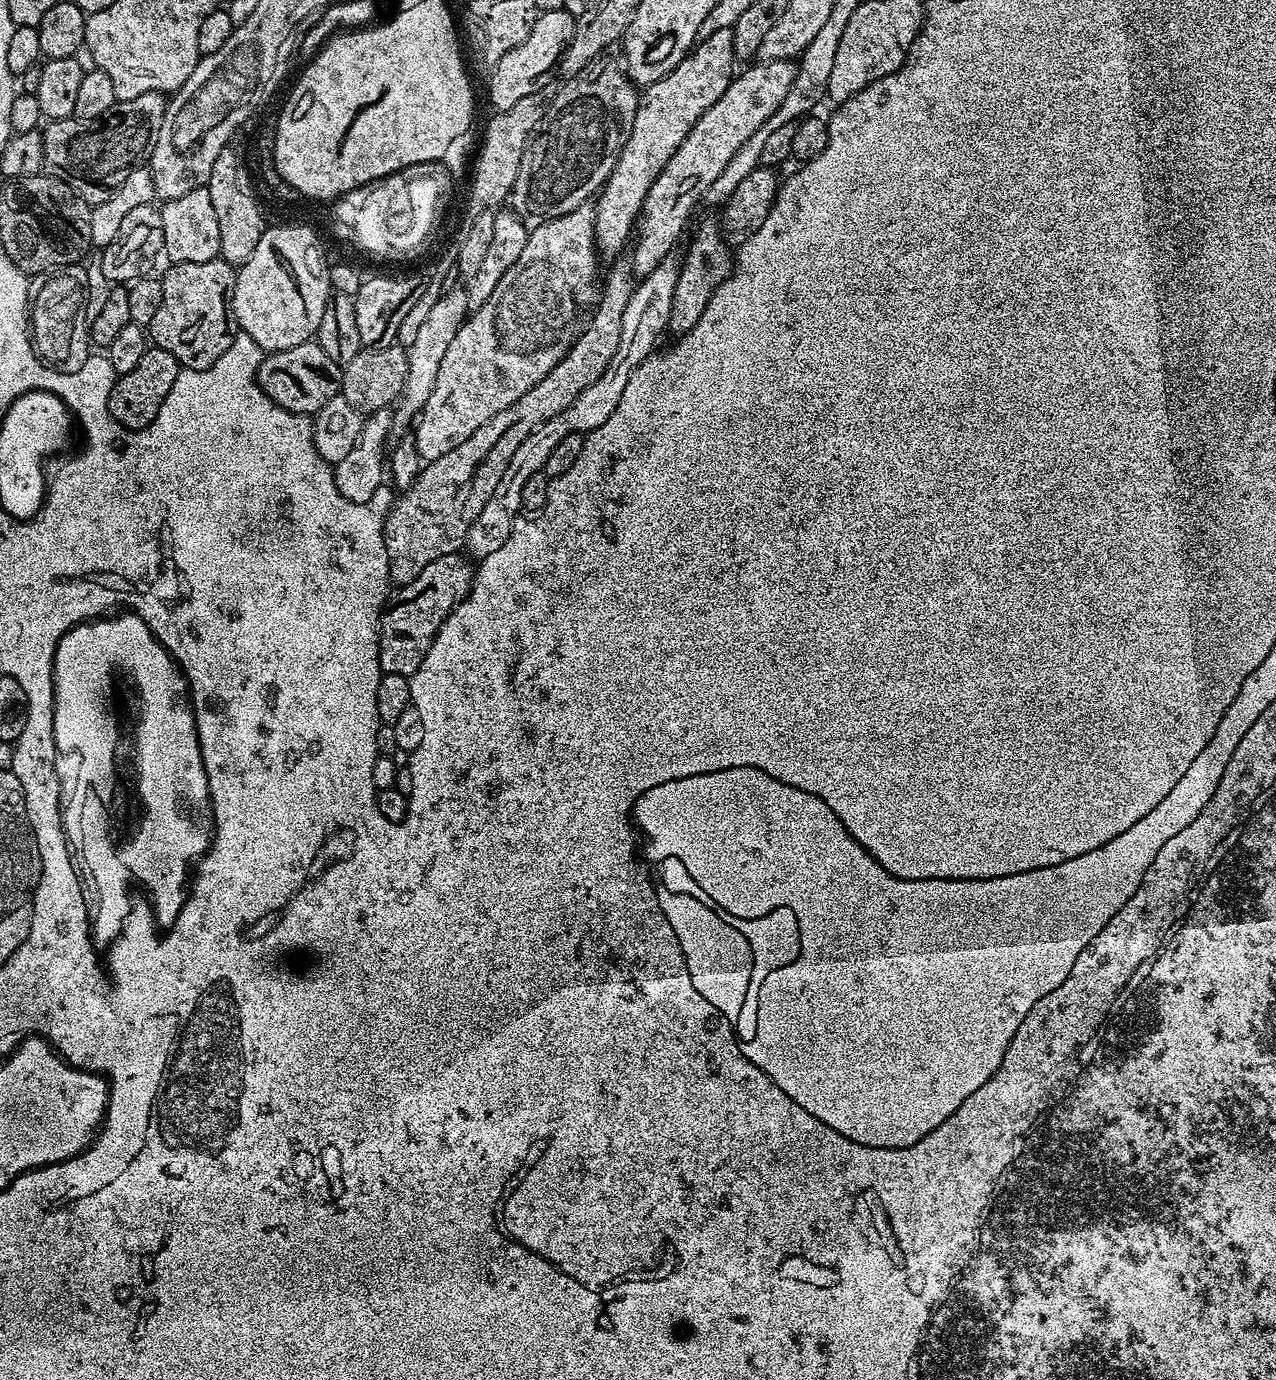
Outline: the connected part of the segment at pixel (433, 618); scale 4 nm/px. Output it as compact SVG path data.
M455 552L430 562L430 566L426 566L426 570L422 570L414 582L403 585L404 600L385 607L380 618L381 673L407 677L415 674L418 666L422 666L422 658L426 658L426 650L430 650L442 622L448 620L448 615L456 609L464 595L472 591L473 575L474 568L469 557Z

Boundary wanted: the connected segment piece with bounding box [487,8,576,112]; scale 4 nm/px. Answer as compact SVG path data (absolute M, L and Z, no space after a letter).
M565 8L562 10L550 10L537 15L534 27L522 46L514 46L510 54L502 54L498 62L490 69L488 75L488 100L493 104L496 112L510 110L517 102L522 102L530 93L537 91L540 79L548 71L559 65L560 57L568 49L568 43L574 38L576 29L576 17L571 16Z

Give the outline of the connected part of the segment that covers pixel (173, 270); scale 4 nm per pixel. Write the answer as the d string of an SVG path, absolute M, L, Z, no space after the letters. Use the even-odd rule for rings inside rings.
M219 258L210 262L172 264L169 269L160 280L162 306L158 306L154 318L146 326L151 343L162 350L170 350L181 368L203 370L214 366L214 362L218 362L218 358L222 358L222 354L226 354L232 345L234 332L230 327L230 297L236 285L237 269Z

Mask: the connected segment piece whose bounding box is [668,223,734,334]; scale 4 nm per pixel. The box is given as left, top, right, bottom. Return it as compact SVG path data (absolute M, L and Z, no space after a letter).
M719 223L702 225L697 230L696 237L688 244L688 253L682 256L678 286L674 290L674 306L668 323L669 333L688 334L699 325L708 311L712 291L732 273L733 267L734 252L731 247L726 246L726 237L721 225Z

